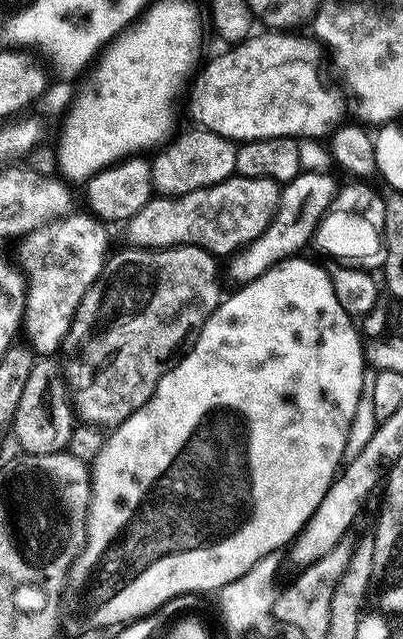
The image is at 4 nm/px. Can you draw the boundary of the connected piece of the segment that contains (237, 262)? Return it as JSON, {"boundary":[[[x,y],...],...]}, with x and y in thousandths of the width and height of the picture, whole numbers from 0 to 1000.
{"boundary":[[[752,268],[734,274],[734,280],[707,285],[697,291],[690,310],[690,329],[655,360],[625,382],[568,404],[571,433],[581,443],[633,440],[655,424],[665,424],[687,408],[705,408],[715,402],[747,397],[757,383],[772,382],[784,355],[794,343],[829,316],[829,307],[844,294],[841,285],[829,285],[819,271],[767,271]]]}

